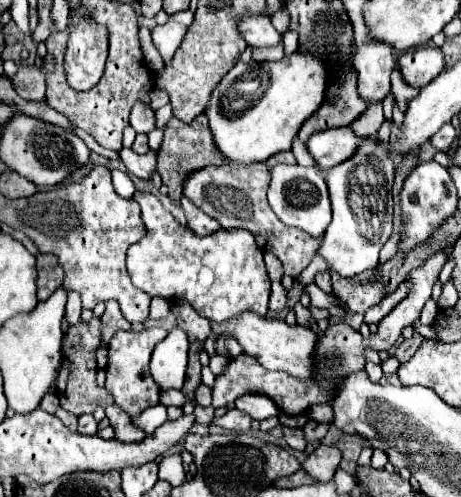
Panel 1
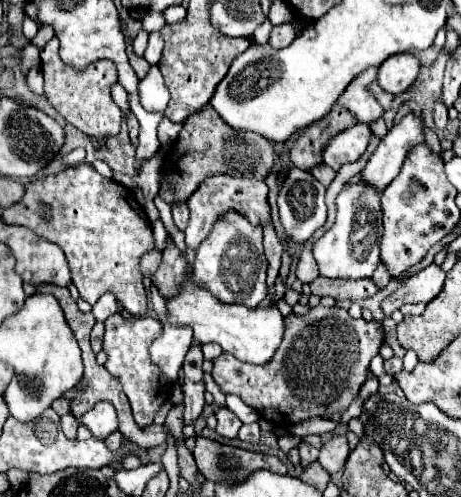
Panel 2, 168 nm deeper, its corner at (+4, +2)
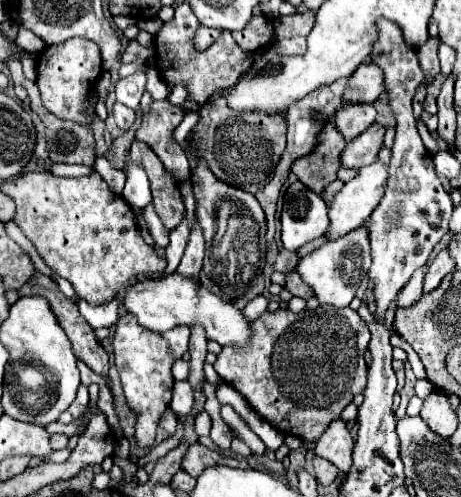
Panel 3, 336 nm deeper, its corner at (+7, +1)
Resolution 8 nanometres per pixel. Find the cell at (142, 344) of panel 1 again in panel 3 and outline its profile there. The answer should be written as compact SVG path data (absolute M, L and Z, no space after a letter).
M128 313L118 319L114 327L114 339L112 339L112 351L116 359L116 369L122 381L122 389L128 401L128 407L136 415L136 433L134 441L142 449L150 449L154 445L156 429L158 429L158 419L168 407L172 399L172 387L174 379L170 373L170 367L174 359L164 351L164 339L160 333L144 329L136 315Z

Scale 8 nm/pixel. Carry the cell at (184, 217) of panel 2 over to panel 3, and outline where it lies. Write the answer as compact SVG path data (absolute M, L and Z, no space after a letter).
M134 141L130 155L134 161L140 161L144 165L150 179L156 213L162 219L164 227L172 231L182 221L182 213L184 213L184 203L176 187L176 181L172 181L172 175L168 175L160 159L156 159L156 153L146 143Z

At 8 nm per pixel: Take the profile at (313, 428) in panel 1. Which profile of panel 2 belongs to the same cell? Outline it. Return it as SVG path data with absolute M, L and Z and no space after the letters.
M301 442L299 444L299 454L301 454L301 466L303 468L307 468L311 462L315 462L317 460L317 448L313 448L311 444L305 444L305 442Z

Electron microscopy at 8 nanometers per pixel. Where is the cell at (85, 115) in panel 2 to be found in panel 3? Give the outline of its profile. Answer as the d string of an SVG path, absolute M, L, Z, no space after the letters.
M74 37L60 45L50 45L38 53L36 63L38 63L36 85L42 93L44 107L48 107L56 117L76 123L88 123L90 119L96 119L96 115L94 117L88 115L84 105L96 79L103 71L100 50L95 43L82 37Z

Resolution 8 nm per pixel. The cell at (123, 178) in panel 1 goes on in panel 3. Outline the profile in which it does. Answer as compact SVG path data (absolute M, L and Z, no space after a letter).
M56 163L56 165L52 165L52 167L50 167L50 171L52 171L54 175L60 175L60 177L70 177L70 175L90 175L90 173L94 173L94 167Z

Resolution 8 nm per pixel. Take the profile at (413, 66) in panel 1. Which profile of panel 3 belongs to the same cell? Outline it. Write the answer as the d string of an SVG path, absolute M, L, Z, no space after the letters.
M370 61L360 65L356 73L348 79L348 95L344 95L344 99L348 103L356 103L356 101L374 103L384 91L386 91L384 71Z

